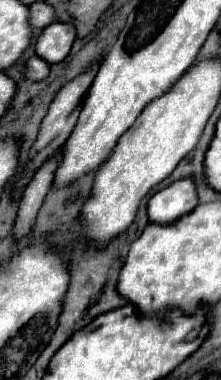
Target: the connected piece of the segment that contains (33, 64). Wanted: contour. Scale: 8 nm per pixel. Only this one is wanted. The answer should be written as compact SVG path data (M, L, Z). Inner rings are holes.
M33 56L33 58L27 60L27 64L25 64L25 68L23 68L21 72L23 72L23 78L37 82L37 80L43 80L43 78L47 76L47 72L49 72L49 64L47 64L45 60Z

